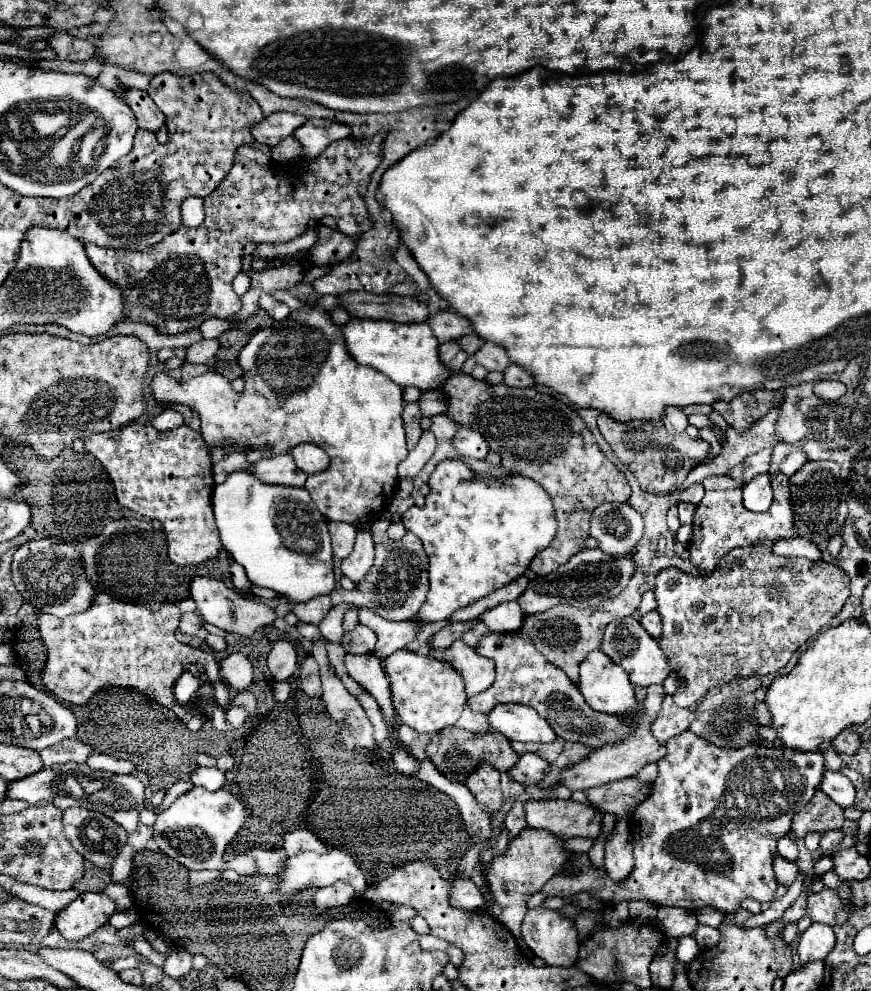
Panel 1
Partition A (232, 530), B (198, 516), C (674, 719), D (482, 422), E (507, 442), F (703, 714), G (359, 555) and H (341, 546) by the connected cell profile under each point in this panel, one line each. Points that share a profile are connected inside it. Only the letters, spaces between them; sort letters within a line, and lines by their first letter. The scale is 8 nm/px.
A
B
C
D E
F
G
H

